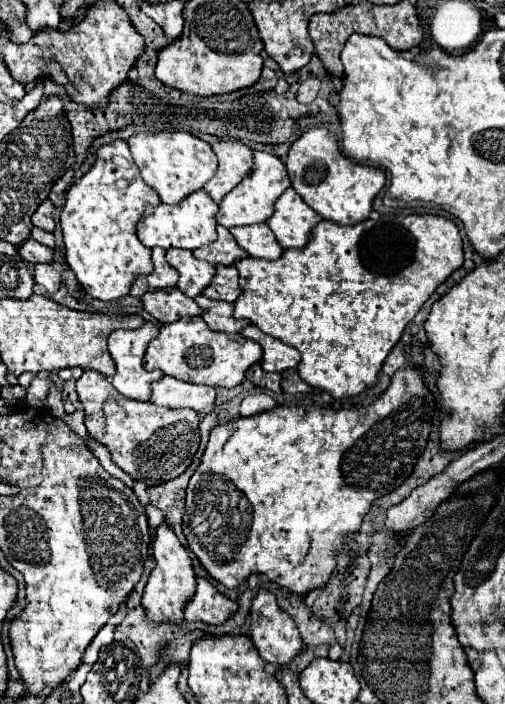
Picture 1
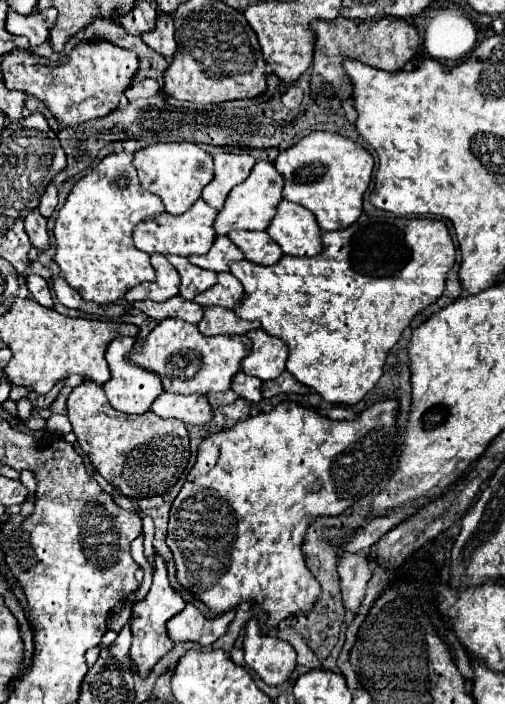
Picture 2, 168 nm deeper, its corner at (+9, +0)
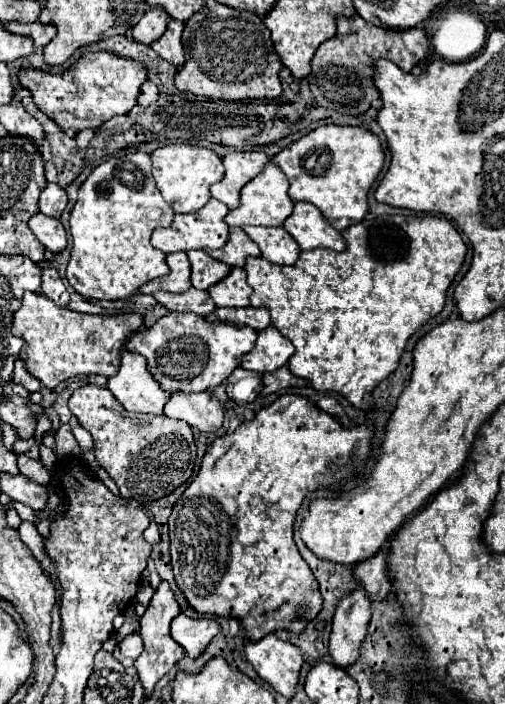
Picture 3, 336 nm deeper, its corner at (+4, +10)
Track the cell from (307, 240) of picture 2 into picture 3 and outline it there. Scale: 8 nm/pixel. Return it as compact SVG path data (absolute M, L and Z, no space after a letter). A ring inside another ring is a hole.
M295 203L295 209L291 217L287 217L283 227L289 235L293 235L293 239L303 251L319 247L327 247L333 251L345 249L343 235L337 229L333 229L325 221L323 213L319 213L319 209L311 203Z

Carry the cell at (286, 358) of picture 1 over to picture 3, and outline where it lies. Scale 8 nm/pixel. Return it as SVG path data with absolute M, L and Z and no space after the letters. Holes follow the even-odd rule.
M267 327L259 333L255 347L243 355L241 367L255 373L273 373L289 361L293 351L289 339L283 339L275 327Z

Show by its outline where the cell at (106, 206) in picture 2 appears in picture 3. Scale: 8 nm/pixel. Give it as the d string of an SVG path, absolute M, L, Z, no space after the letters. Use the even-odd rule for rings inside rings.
M135 151L125 157L111 157L85 179L79 189L79 199L71 211L71 237L73 249L67 265L67 281L83 299L127 299L137 293L139 287L149 283L151 279L163 277L169 273L165 253L151 245L151 233L157 227L169 227L173 223L173 209L163 201L163 195L155 187L155 179L151 175L151 157L143 151Z

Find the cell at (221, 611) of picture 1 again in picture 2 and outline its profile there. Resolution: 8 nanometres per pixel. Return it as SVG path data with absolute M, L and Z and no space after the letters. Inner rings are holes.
M188 603L184 611L168 621L168 635L172 641L198 641L200 645L210 645L226 633L232 619L234 609L216 617L206 617L194 603Z

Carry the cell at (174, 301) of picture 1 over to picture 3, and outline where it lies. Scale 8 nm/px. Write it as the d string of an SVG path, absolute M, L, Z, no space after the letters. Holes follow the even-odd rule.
M189 289L185 293L167 293L167 291L157 291L153 295L165 309L169 311L191 311L195 315L209 315L215 309L215 303L211 301L207 291L199 289Z

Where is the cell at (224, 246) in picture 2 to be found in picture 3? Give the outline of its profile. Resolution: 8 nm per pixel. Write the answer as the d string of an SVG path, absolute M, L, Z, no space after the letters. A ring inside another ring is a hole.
M231 229L227 245L221 247L221 249L211 249L207 253L211 257L215 257L217 261L223 261L231 267L243 267L245 259L249 255L251 257L261 257L261 251L259 251L257 243L253 243L243 229Z

